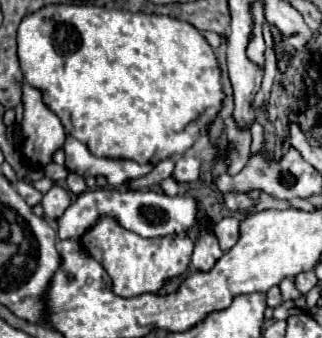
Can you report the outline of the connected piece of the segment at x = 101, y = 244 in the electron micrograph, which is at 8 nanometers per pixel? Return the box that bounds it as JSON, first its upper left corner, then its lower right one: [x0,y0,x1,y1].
[81,217,193,297]

